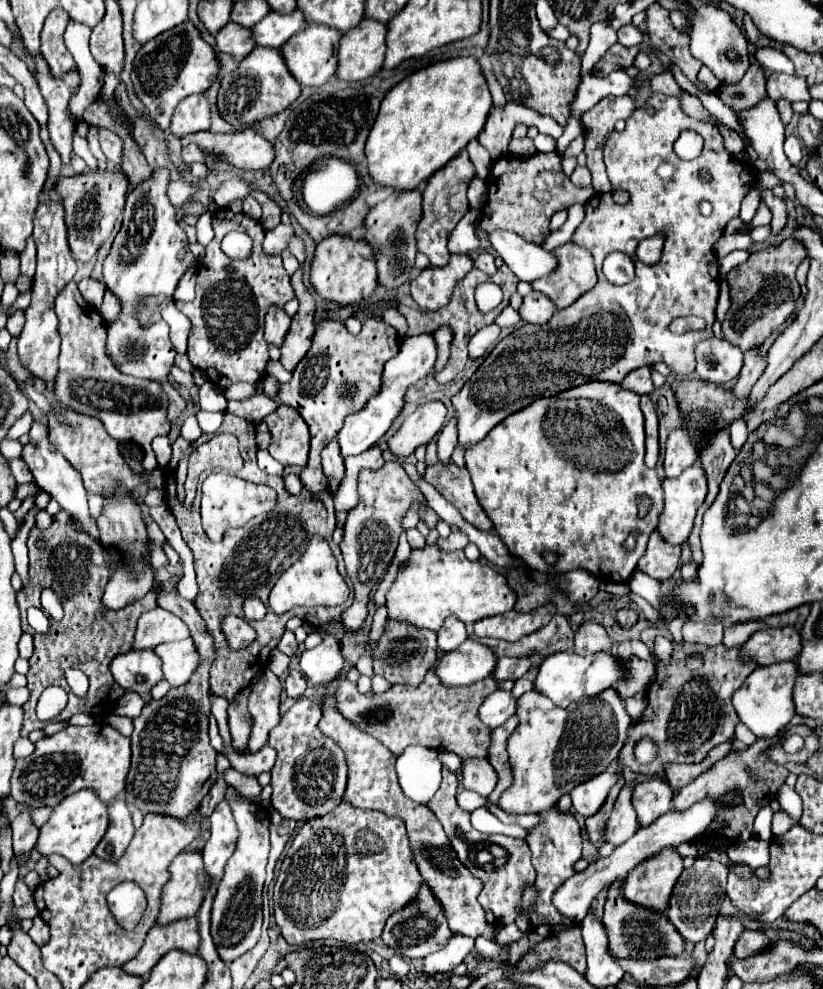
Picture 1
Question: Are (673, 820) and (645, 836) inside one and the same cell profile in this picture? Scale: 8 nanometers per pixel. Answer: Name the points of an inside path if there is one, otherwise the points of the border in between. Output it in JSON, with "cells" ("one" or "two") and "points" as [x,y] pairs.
{"cells":"one","points":[[663,836]]}

